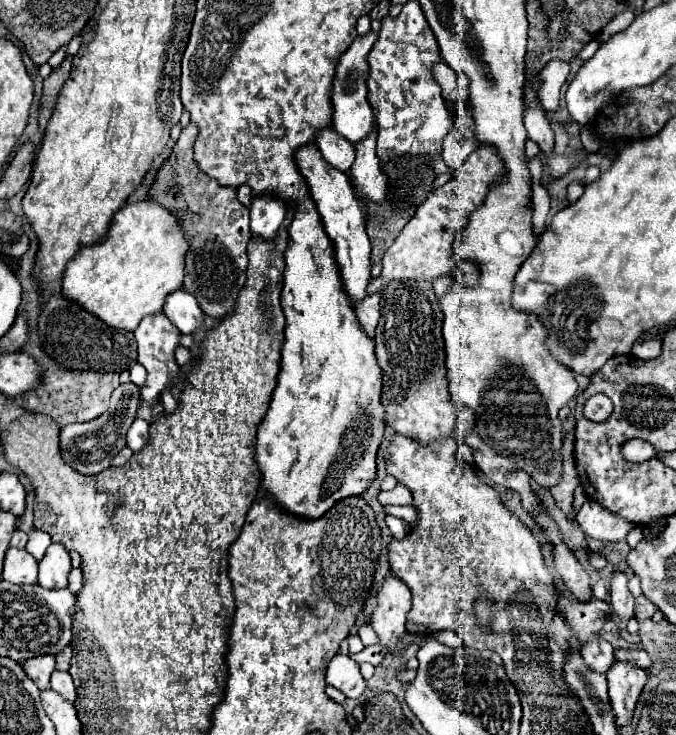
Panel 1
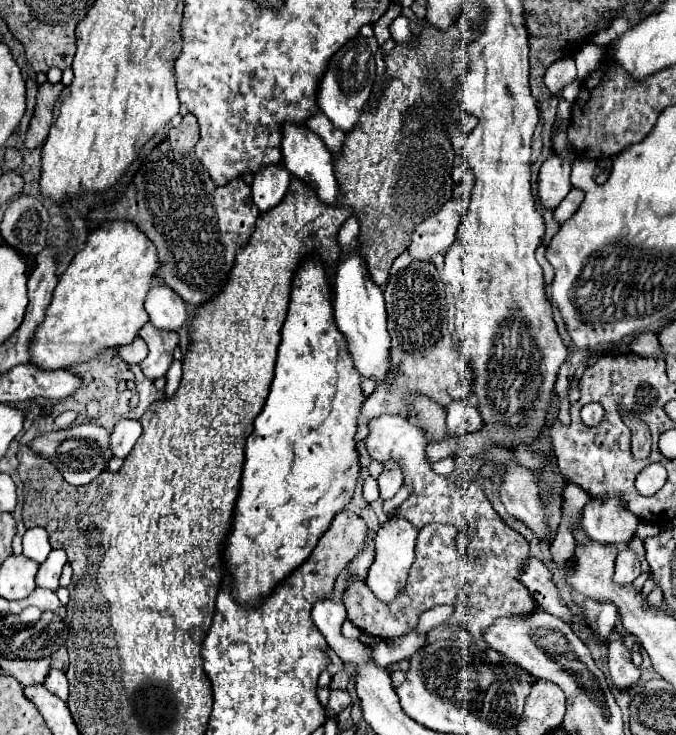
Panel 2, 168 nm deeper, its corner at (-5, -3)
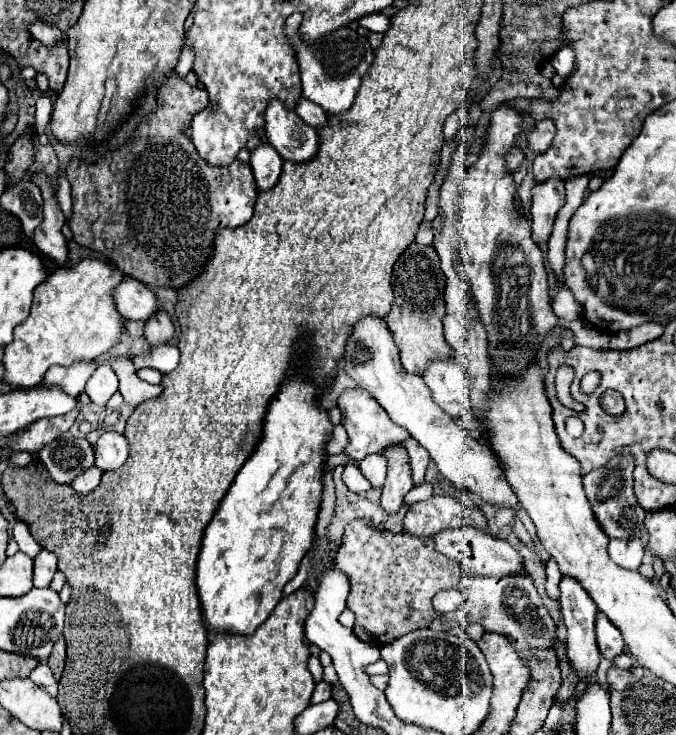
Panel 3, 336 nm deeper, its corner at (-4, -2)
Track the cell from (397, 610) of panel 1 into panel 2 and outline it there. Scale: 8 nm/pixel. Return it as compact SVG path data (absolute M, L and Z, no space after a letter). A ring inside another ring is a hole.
M389 515L389 521L381 525L377 537L375 537L375 563L369 569L367 575L367 585L369 589L375 593L375 597L379 601L385 603L393 603L397 599L397 593L401 593L407 585L407 577L409 577L409 569L415 561L415 539L417 539L417 529L411 527L405 519Z

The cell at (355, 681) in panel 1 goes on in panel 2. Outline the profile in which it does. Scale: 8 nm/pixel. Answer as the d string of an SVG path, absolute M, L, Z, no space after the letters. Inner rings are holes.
M331 689L329 705L325 707L325 711L327 711L327 715L329 715L329 709L335 711L335 713L339 713L339 711L343 711L349 705L351 705L351 695L349 695L347 689Z

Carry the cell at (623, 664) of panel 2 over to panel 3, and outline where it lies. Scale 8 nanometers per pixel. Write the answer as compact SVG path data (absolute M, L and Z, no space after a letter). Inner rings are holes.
M602 612L596 614L596 640L598 640L600 654L608 660L612 660L624 650L624 640L620 630Z

